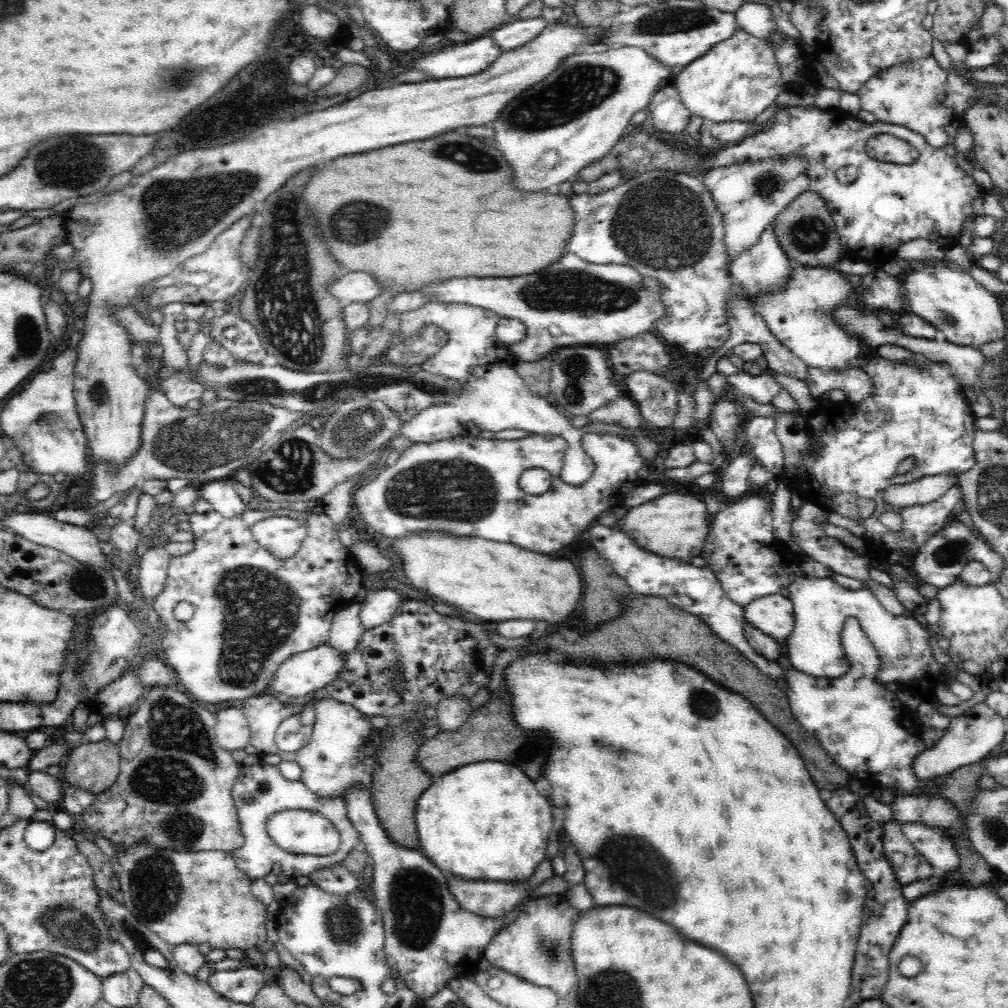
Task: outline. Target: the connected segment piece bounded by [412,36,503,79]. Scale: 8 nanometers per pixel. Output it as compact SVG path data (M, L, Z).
M485 36L424 56L412 68L424 70L434 79L472 77L483 74L502 54L491 36Z

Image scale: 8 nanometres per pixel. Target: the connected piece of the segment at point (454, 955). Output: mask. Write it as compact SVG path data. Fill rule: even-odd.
M358 783L349 786L341 796L348 810L349 821L356 827L359 840L370 855L373 866L373 881L370 883L374 904L384 921L384 953L388 957L391 972L400 975L405 984L416 993L422 1002L432 998L447 987L450 980L460 976L474 975L476 964L483 957L484 947L502 922L500 919L487 919L464 910L447 889L447 874L442 873L420 852L400 848L386 838L380 826L371 799L371 789Z

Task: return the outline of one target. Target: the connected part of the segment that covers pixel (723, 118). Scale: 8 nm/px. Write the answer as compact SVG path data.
M740 28L734 30L734 34L728 40L718 42L706 54L702 54L700 58L696 58L696 61L685 66L677 76L673 77L671 84L678 91L682 104L689 112L697 114L709 124L724 122L752 123L765 108L768 108L770 104L775 104L779 92L786 89L775 51L769 48L767 42Z

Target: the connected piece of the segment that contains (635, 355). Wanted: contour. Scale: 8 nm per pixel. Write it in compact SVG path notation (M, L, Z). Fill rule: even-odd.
M644 332L608 346L608 360L614 374L620 379L635 370L646 370L663 376L662 369L670 360L664 351L665 345L655 332Z

